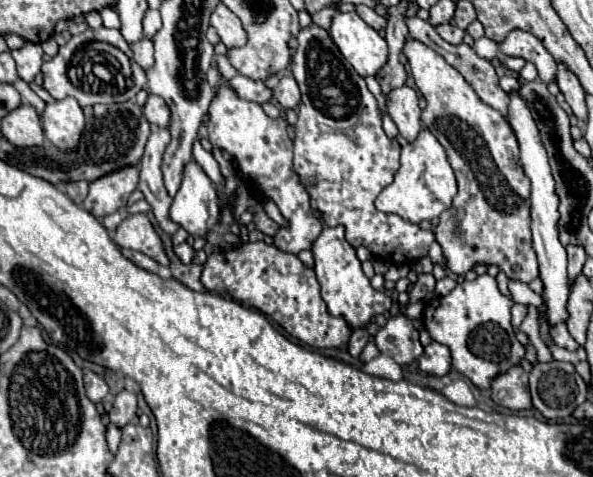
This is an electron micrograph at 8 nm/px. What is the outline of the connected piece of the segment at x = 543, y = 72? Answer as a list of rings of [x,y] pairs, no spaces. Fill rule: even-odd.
[[[513,29],[503,39],[501,51],[509,57],[523,57],[525,61],[535,63],[539,71],[539,79],[543,83],[549,83],[555,79],[555,59],[549,55],[549,51],[535,35],[529,35],[527,31],[521,31],[521,29]]]

